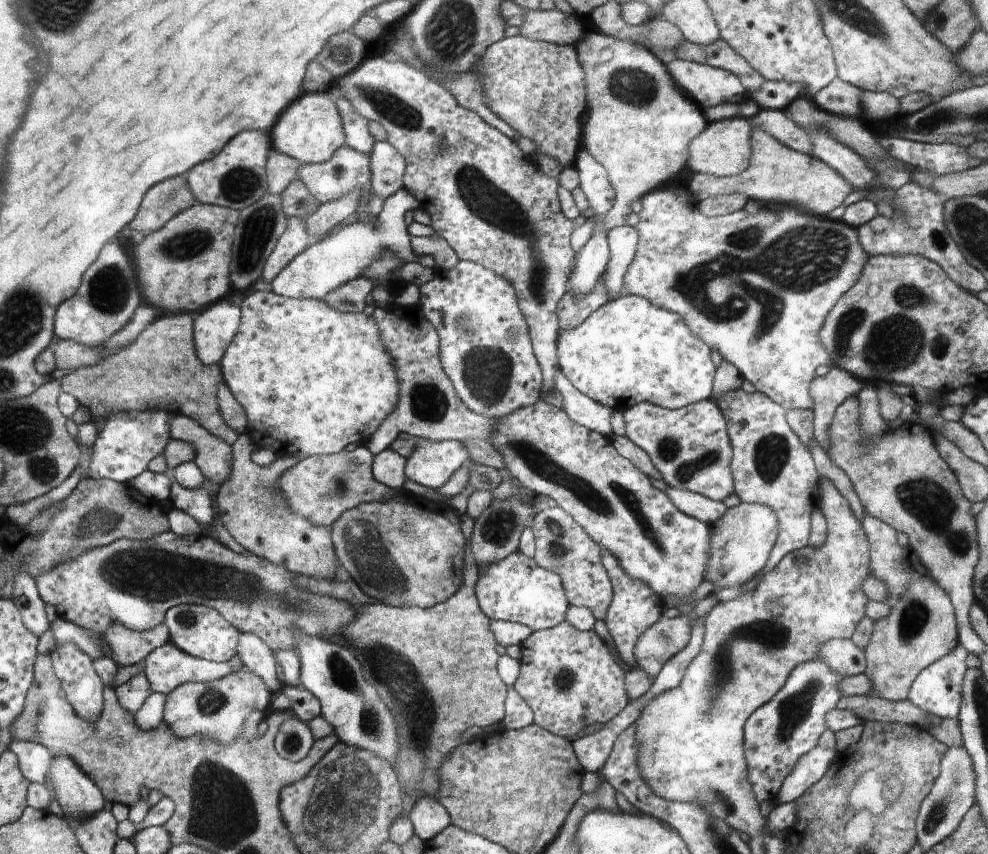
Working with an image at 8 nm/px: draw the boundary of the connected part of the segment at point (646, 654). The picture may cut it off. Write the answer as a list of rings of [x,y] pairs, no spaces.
[[[705,596],[693,610],[692,615],[678,616],[673,619],[660,617],[650,629],[646,629],[635,646],[635,659],[653,681],[662,667],[672,656],[680,652],[691,640],[691,626],[689,620],[693,616],[705,614],[715,596]]]

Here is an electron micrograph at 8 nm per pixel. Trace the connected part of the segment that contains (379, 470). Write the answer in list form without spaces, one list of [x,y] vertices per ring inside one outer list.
[[[386,449],[374,456],[373,474],[384,486],[402,491],[407,475],[407,459],[392,449]]]

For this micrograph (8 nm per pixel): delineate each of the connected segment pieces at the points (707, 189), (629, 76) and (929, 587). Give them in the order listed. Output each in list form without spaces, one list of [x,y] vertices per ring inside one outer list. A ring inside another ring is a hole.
[[[754,127],[751,132],[752,166],[734,178],[720,178],[706,173],[695,173],[687,188],[692,198],[699,202],[707,198],[730,194],[744,194],[746,198],[758,198],[762,204],[798,204],[806,212],[826,217],[834,208],[843,204],[851,193],[851,183],[819,158],[798,154],[779,139],[766,132],[764,127]]]
[[[596,31],[586,32],[585,36],[576,44],[576,48],[578,49],[579,61],[583,65],[583,69],[586,71],[586,90],[588,95],[588,110],[589,114],[585,119],[585,125],[583,128],[583,141],[584,146],[589,150],[589,152],[596,158],[598,162],[604,166],[606,172],[608,173],[608,178],[610,184],[614,187],[615,190],[615,201],[612,205],[612,208],[600,219],[598,218],[589,218],[586,223],[582,226],[574,227],[574,235],[571,237],[571,246],[574,248],[575,256],[574,256],[574,264],[571,266],[570,276],[568,282],[571,281],[572,273],[576,268],[576,259],[579,257],[579,252],[581,248],[584,246],[585,242],[591,237],[593,231],[593,224],[600,221],[606,225],[607,230],[613,229],[614,227],[619,227],[620,225],[626,224],[626,214],[630,214],[632,212],[630,210],[630,204],[632,202],[636,202],[642,198],[645,194],[651,193],[654,189],[658,189],[658,186],[664,185],[664,182],[668,182],[668,180],[672,180],[676,174],[680,174],[682,169],[687,166],[687,160],[689,157],[688,144],[691,144],[694,138],[698,137],[700,133],[706,129],[706,118],[702,116],[702,112],[698,110],[698,106],[694,104],[694,102],[690,102],[676,86],[674,86],[674,82],[672,82],[671,74],[668,74],[667,67],[665,64],[662,64],[660,60],[658,60],[657,56],[654,56],[653,52],[650,52],[650,49],[646,50],[644,45],[636,45],[632,43],[622,42],[620,39],[615,39],[612,37],[608,37],[606,35],[601,35]]]
[[[864,509],[861,522],[870,542],[872,576],[885,582],[889,588],[889,597],[885,602],[891,608],[888,616],[874,623],[872,636],[864,650],[865,672],[871,678],[874,693],[891,701],[903,701],[908,698],[915,678],[927,666],[946,657],[960,645],[958,619],[947,592],[932,578],[932,574],[928,572],[917,552],[910,546],[901,546],[898,541],[898,531],[888,526],[888,523],[872,516],[867,509]]]

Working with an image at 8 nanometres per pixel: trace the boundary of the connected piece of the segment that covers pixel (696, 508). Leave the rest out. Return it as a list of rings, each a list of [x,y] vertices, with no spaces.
[[[669,487],[665,494],[681,511],[699,518],[702,522],[715,523],[727,513],[728,506],[725,502],[709,499],[689,490]]]

